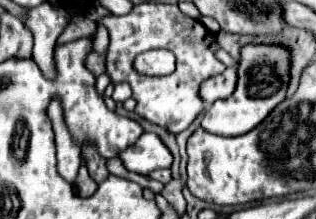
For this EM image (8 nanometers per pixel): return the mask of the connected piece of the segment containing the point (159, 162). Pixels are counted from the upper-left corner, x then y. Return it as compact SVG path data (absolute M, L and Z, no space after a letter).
M141 134L139 142L129 146L129 150L123 150L119 158L127 170L139 174L149 174L157 168L169 168L173 162L171 152L165 148L157 134Z

